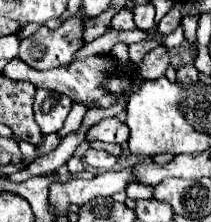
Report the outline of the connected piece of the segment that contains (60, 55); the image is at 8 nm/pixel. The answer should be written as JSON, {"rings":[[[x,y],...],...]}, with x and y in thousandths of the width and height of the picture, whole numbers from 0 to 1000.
{"rings":[[[341,77],[265,131],[199,122],[152,167],[95,185],[85,257],[161,311],[256,311],[351,275],[360,239],[398,212],[398,95]]]}

